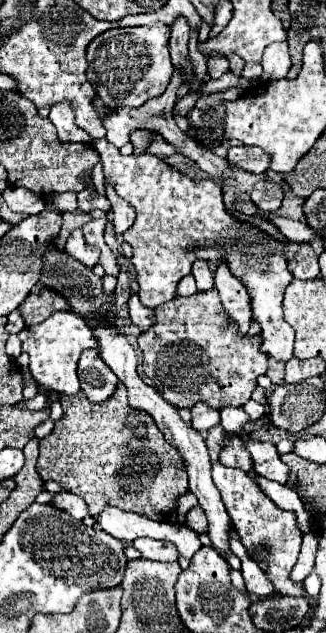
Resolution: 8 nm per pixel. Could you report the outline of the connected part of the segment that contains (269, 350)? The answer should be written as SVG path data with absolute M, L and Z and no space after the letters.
M106 138L92 140L92 148L100 154L106 180L118 196L136 210L134 224L122 236L124 242L132 246L130 262L138 272L138 296L142 304L158 308L174 300L178 296L176 288L180 278L190 274L196 258L206 262L224 260L248 288L252 320L260 324L262 352L274 360L288 362L294 352L294 330L282 318L282 298L292 274L286 268L288 262L282 246L260 228L254 228L254 224L240 222L232 212L228 212L218 182L194 182L190 176L172 168L154 154L122 156Z

